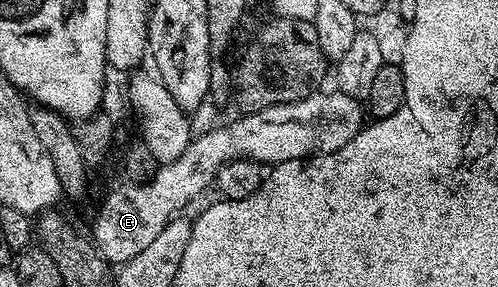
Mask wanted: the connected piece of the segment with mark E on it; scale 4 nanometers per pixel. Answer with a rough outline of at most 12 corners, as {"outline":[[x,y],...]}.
{"outline":[[339,89],[197,134],[148,183],[110,192],[90,230],[123,265],[216,170],[342,150],[365,126]]}

